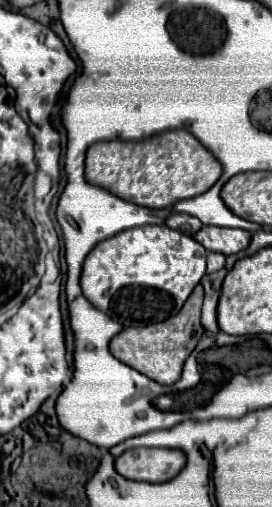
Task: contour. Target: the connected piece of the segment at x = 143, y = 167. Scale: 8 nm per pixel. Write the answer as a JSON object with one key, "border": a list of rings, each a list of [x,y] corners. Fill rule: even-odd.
{"border":[[[166,130],[142,142],[96,142],[84,162],[88,182],[146,208],[172,208],[178,200],[206,192],[220,174],[220,162],[188,130]]]}

